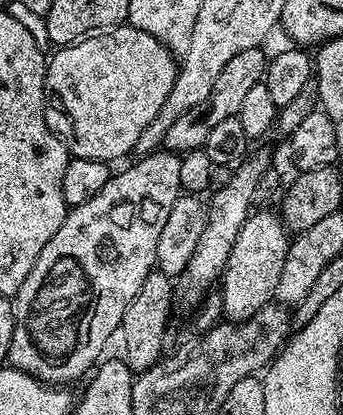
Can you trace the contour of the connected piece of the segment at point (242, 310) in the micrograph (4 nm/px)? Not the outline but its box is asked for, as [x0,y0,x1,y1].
[221,209,289,323]

